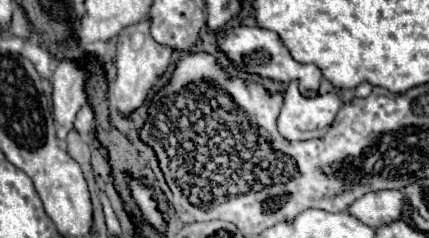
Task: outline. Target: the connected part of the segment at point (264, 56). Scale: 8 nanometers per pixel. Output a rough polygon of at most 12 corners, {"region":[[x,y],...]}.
{"region":[[218,30],[218,48],[246,74],[298,80],[318,92],[322,72],[296,62],[270,30]]}

